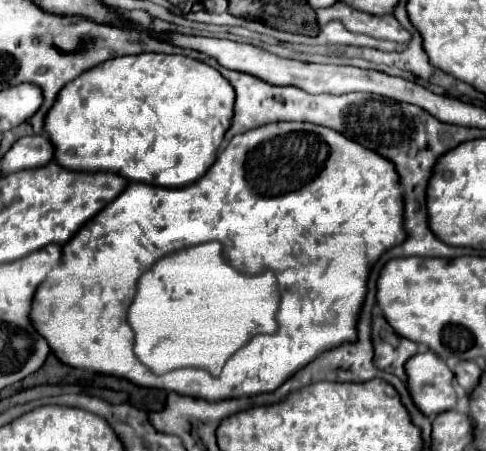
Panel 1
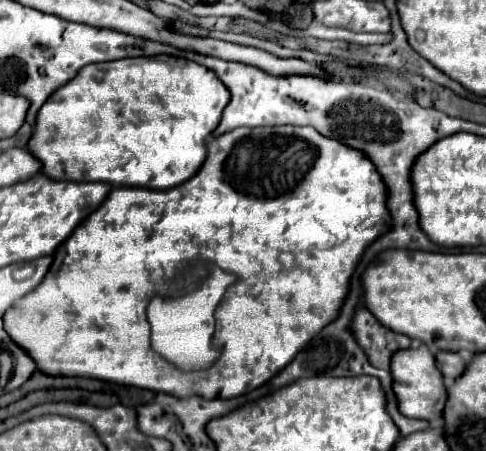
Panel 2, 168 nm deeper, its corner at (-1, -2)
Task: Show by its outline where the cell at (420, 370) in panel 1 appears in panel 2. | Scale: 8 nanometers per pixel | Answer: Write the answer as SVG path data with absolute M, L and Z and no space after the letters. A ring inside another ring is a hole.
M424 344L414 350L412 348L398 350L392 354L390 372L392 372L392 390L398 398L398 410L408 418L422 418L422 420L438 422L440 410L444 408L446 390L442 384L442 374L434 366L432 352Z

